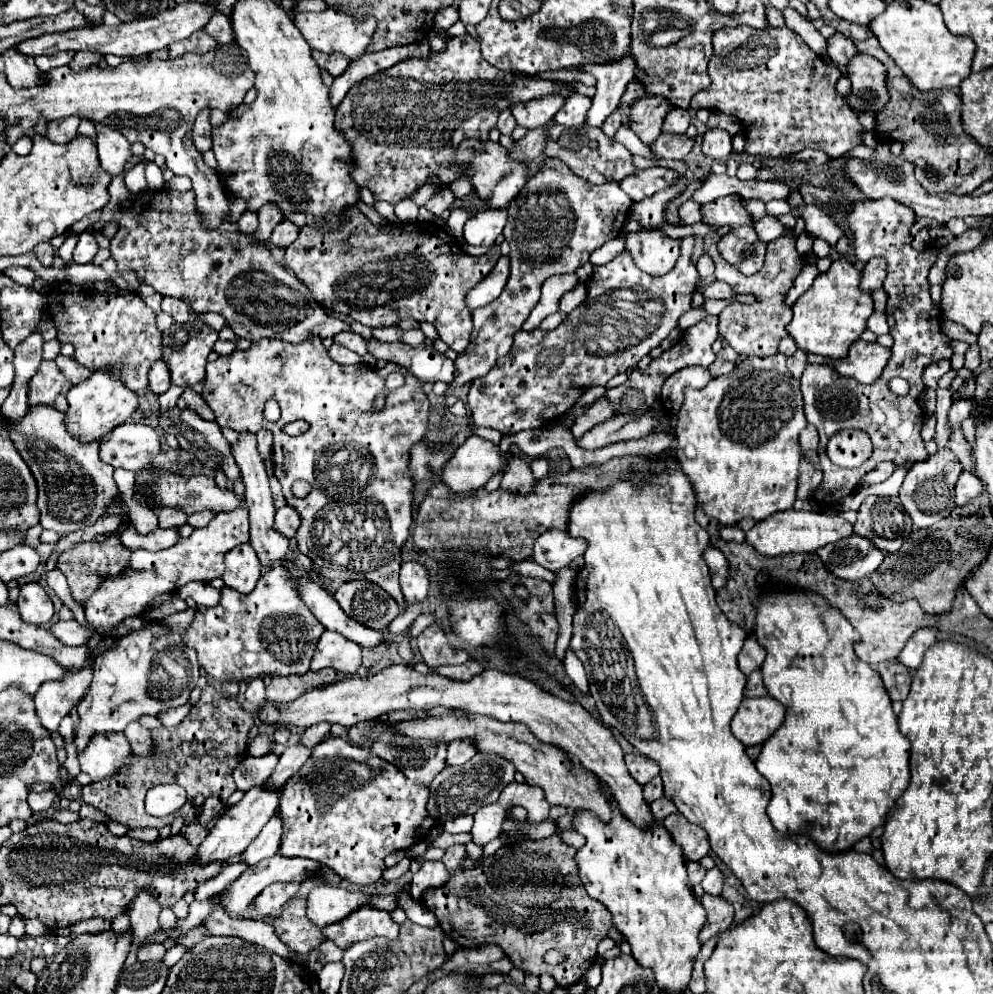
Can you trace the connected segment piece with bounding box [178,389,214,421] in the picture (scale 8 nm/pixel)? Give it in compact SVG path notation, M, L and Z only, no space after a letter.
M186 389L186 391L180 395L178 407L180 407L180 409L184 409L184 407L192 409L192 411L198 413L204 421L214 421L214 413L210 411L210 407L208 407L208 405L200 399L200 395L198 395L196 391L192 391L192 389Z

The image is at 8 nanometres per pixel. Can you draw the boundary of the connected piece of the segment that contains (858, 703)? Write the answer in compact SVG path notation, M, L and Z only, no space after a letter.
M816 593L766 597L758 605L756 639L768 653L762 665L764 685L786 707L784 723L762 743L756 759L756 769L772 785L768 817L778 833L806 835L826 853L846 853L856 841L886 823L896 799L910 785L910 741L898 729L892 701L880 675L860 661L852 649L852 643L858 641L856 629Z

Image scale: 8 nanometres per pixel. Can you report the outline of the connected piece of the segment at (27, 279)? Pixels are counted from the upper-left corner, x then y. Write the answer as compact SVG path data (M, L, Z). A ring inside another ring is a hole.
M8 267L1 273L6 273L10 279L14 279L16 283L22 283L22 285L32 285L34 279L36 279L34 271L26 269L26 267Z

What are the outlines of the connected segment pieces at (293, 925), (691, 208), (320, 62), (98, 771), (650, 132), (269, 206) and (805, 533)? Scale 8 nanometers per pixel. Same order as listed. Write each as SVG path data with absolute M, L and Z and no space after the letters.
M294 897L284 909L282 915L272 919L270 923L278 935L278 939L290 947L294 953L310 953L312 949L318 949L326 937L322 935L322 929L318 929L312 921L306 917L306 899Z
M694 201L682 203L680 209L678 209L678 217L680 217L680 223L682 223L682 225L698 223L698 221L700 221L700 205L694 203Z
M312 53L312 57L314 57L316 65L318 65L320 69L326 69L332 77L342 75L342 73L348 69L348 65L350 65L350 59L348 59L346 55L342 55L342 53L334 53L334 55Z
M96 733L86 745L86 749L78 753L78 761L80 761L80 769L88 773L92 781L100 781L100 779L112 777L112 773L122 765L122 759L126 759L130 753L132 749L122 733Z
M642 97L628 109L628 127L640 137L644 145L652 145L662 133L662 121L670 107L672 105L662 101L662 97Z
M268 201L262 205L262 209L258 211L258 219L260 219L260 225L258 225L258 231L254 233L260 241L268 241L272 229L282 221L282 209L278 205L274 205L274 201Z
M778 511L764 521L758 521L748 533L746 543L752 545L764 557L776 557L784 553L802 553L802 551L816 551L828 543L834 543L842 537L852 535L852 525L840 517L832 517L826 513L816 511Z

